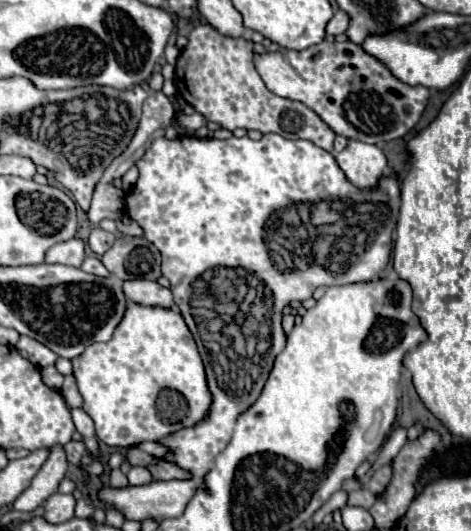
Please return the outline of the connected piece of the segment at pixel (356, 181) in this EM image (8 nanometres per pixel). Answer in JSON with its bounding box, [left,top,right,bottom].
[335,139,387,189]

